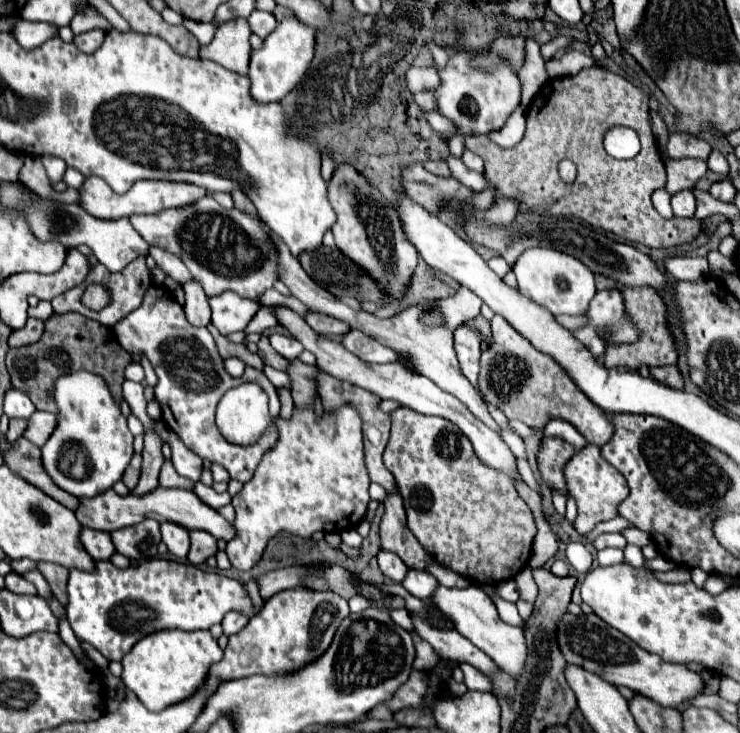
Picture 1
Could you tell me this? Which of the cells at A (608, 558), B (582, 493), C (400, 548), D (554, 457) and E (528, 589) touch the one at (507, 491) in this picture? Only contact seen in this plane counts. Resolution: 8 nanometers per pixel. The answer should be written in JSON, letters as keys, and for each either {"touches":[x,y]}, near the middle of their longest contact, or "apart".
{"A":"apart","B":"apart","C":{"touches":[407,524]},"D":"apart","E":{"touches":[520,570]}}

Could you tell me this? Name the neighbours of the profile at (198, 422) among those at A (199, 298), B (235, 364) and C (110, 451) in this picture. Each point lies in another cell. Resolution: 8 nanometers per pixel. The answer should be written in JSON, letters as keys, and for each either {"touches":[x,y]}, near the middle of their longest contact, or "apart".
{"A":{"touches":[190,322]},"B":{"touches":[230,373]},"C":"apart"}

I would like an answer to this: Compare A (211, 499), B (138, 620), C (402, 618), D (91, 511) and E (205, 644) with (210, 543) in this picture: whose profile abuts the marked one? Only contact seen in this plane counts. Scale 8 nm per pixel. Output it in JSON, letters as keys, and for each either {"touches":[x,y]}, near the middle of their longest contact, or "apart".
{"A":"apart","B":{"touches":[195,564]},"C":"apart","D":{"touches":[206,532]},"E":"apart"}

